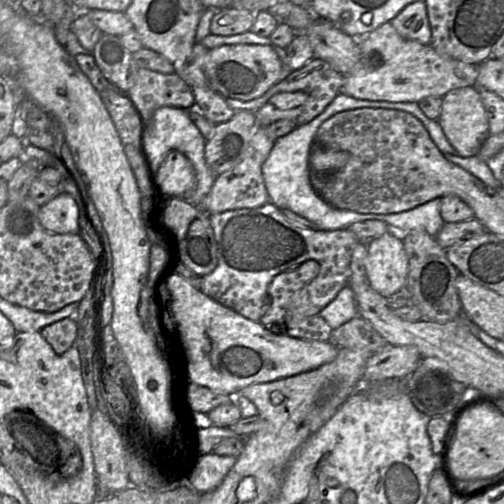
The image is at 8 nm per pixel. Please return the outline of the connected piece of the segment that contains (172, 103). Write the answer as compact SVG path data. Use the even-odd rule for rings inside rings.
M138 68L134 86L127 93L145 126L161 107L196 108L192 88L176 73L163 74Z

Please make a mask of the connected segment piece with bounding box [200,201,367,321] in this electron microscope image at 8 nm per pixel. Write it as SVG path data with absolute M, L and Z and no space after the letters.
M271 201L257 208L228 210L209 215L217 244L218 264L210 274L203 276L200 290L215 301L252 321L259 321L265 312L268 286L272 279L282 272L296 269L308 260L317 261L320 270L318 275L300 293L300 314L304 317L318 314L347 286L351 277L352 252L358 243L367 242L361 241L355 233L348 229L322 231L294 225L285 217L282 209Z

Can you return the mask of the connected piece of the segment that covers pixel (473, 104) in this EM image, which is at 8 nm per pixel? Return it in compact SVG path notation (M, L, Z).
M477 86L457 88L445 94L437 121L457 155L461 157L476 156L490 135L487 116Z

